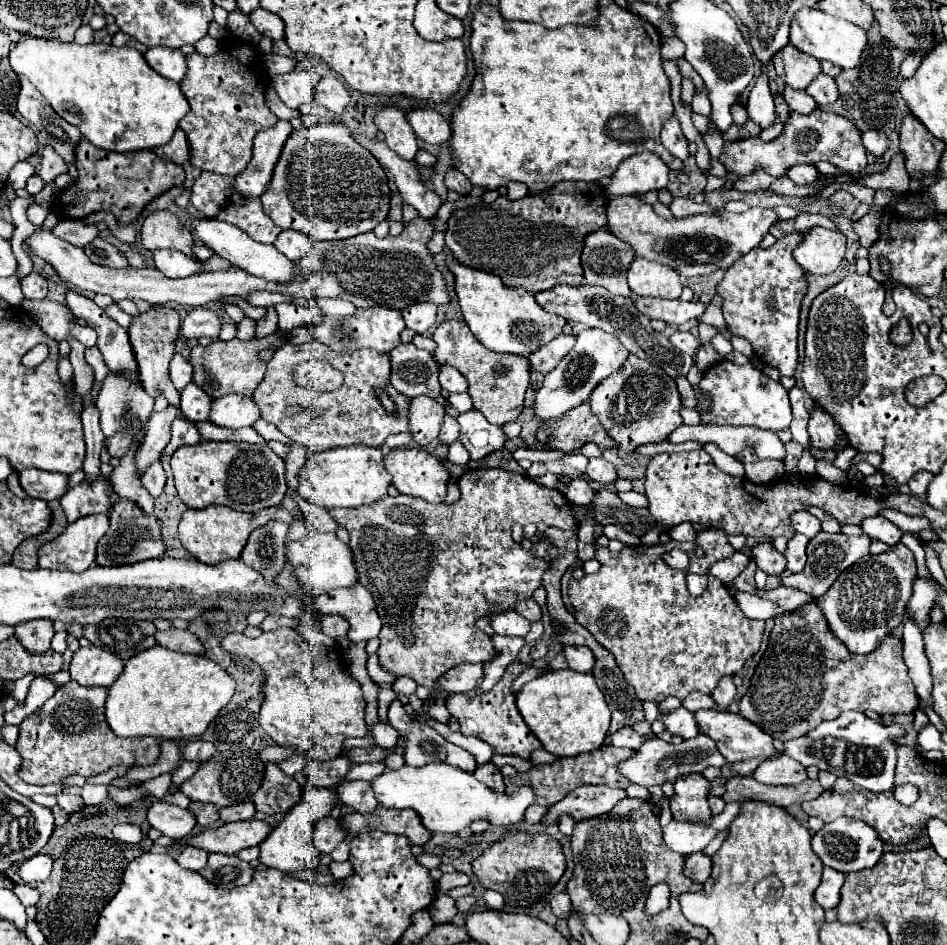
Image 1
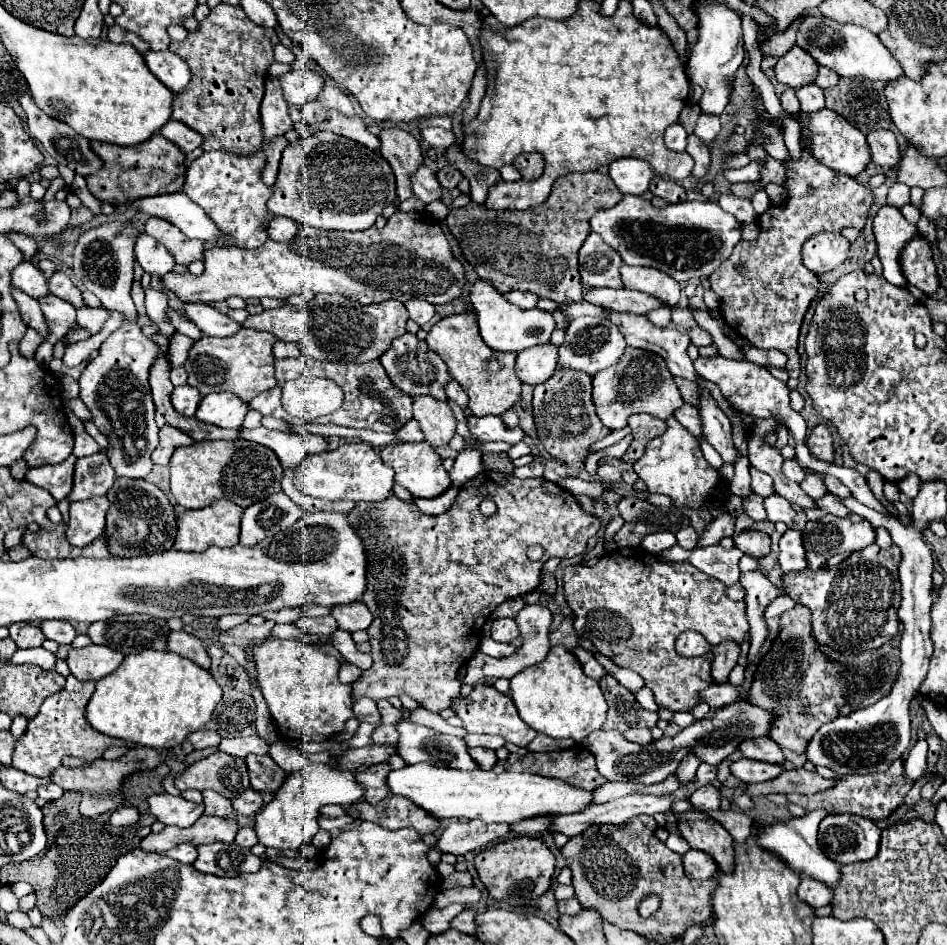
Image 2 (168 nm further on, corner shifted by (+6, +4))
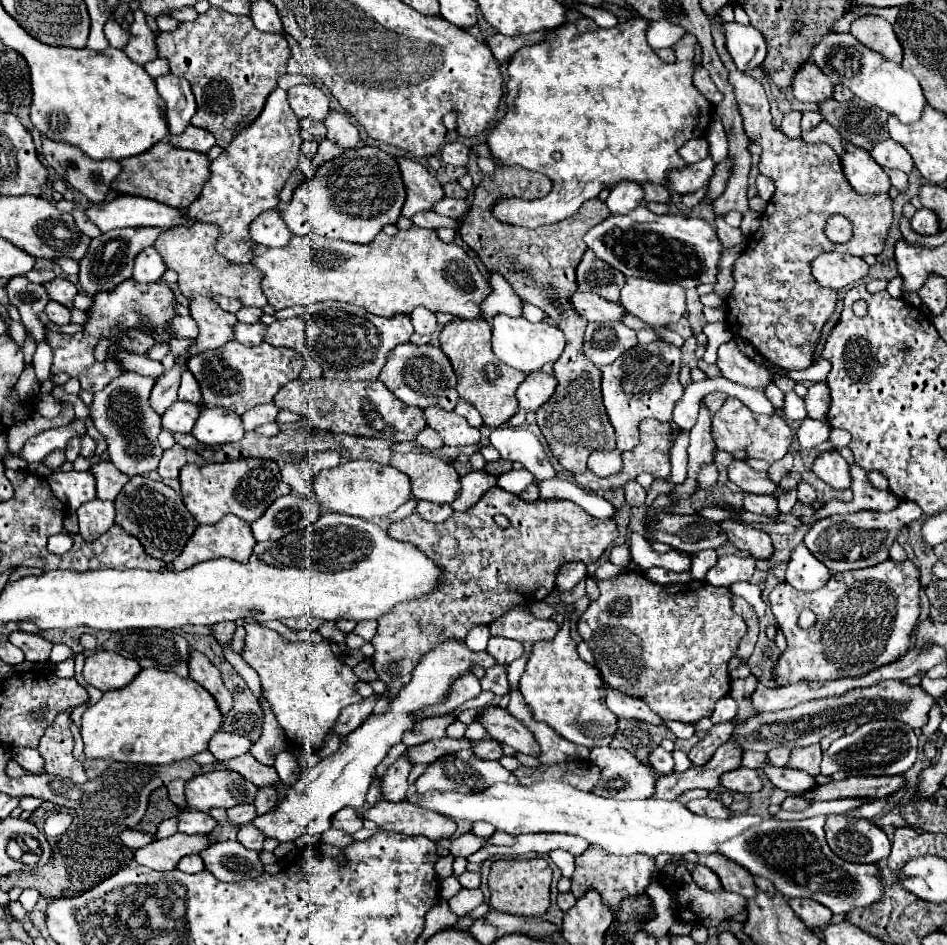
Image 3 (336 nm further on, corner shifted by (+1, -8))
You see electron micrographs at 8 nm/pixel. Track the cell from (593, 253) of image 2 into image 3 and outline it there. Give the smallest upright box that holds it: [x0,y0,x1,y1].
[576,250,626,302]

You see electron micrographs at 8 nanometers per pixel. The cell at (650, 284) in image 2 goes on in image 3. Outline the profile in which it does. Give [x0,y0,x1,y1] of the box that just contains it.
[620,278,686,326]

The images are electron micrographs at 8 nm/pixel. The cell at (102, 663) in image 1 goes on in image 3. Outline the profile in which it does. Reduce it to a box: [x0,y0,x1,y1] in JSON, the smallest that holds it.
[82,650,140,692]

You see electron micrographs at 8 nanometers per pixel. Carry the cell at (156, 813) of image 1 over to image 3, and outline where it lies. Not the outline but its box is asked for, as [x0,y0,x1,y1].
[178,810,218,834]

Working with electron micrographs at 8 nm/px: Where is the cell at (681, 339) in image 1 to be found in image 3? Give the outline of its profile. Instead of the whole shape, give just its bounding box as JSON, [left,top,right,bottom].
[716,340,772,390]

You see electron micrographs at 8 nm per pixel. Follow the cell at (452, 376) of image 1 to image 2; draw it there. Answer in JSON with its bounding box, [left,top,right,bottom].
[447,380,469,410]

